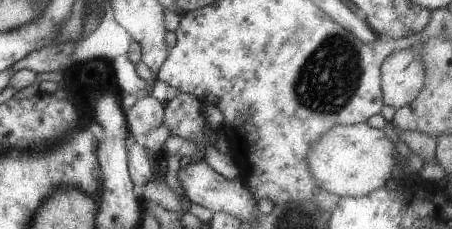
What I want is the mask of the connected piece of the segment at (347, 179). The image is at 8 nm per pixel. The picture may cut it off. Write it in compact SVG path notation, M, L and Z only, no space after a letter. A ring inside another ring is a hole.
M366 123L336 125L321 134L320 138L308 147L305 163L310 178L320 190L333 193L337 197L361 197L386 184L393 165L397 164L391 155L392 150L395 150L394 145L380 129L370 128Z

